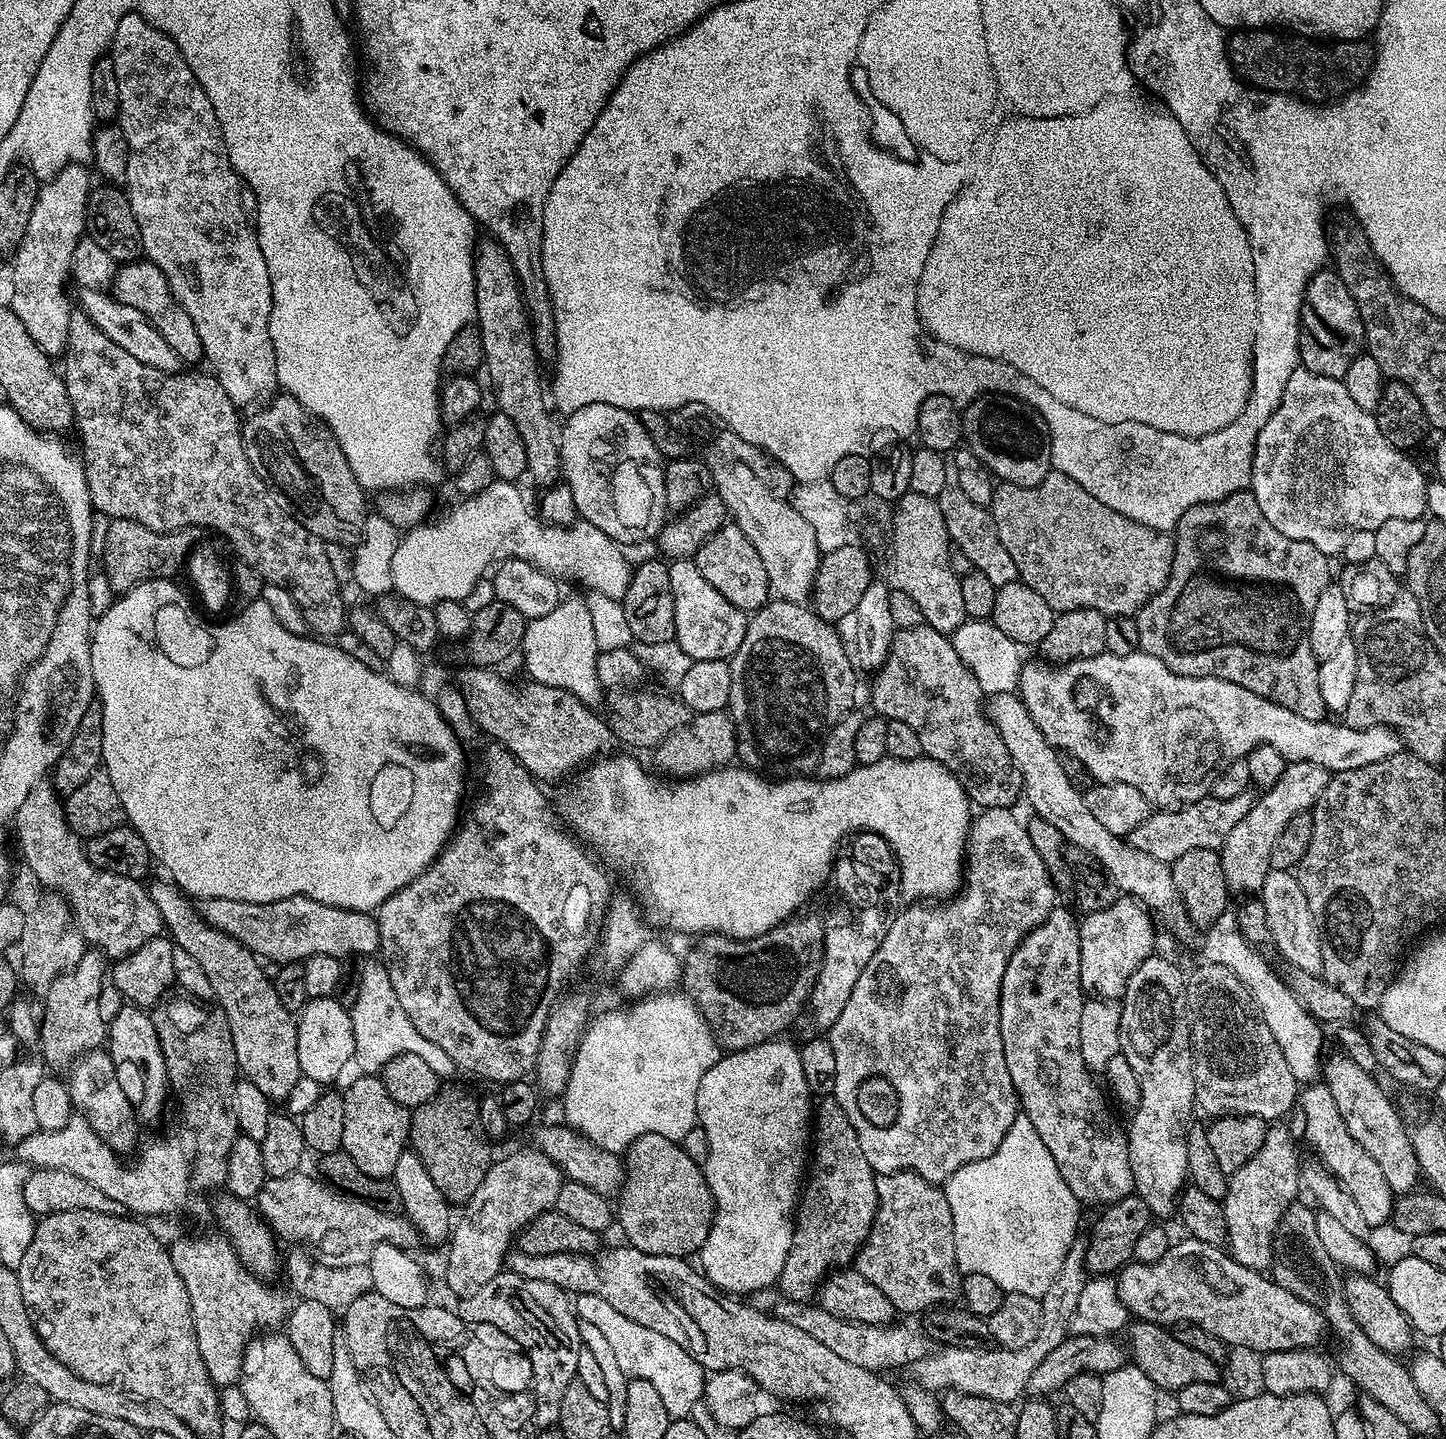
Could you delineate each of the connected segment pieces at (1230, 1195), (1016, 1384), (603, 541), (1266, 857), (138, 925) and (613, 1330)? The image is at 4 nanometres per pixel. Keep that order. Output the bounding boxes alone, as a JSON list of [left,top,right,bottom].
[[1222,1122,1302,1272],[915,1239,1090,1404],[390,479,633,606],[1218,762,1329,893],[14,782,162,958],[574,1294,706,1418]]

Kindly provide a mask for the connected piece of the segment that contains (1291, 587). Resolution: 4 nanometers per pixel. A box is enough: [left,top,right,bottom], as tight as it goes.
[1135,490,1330,719]

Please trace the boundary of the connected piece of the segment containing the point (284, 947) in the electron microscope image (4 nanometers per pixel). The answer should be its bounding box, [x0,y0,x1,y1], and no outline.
[198,896,380,964]

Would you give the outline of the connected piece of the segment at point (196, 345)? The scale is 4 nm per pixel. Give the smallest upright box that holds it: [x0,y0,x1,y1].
[112,258,204,366]

